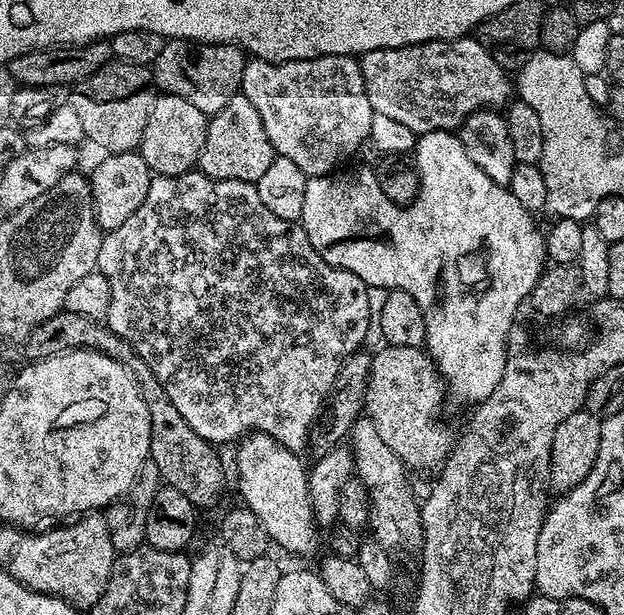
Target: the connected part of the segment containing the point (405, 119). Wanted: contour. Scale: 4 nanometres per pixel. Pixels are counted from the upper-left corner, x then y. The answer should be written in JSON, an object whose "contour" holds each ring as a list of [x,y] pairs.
{"contour":[[[470,35],[461,36],[458,40],[434,40],[413,46],[373,50],[358,57],[358,61],[372,113],[385,114],[385,118],[402,122],[417,134],[458,130],[469,114],[481,108],[502,109],[513,96],[513,80],[507,77],[510,76],[508,69],[501,67],[493,54],[489,54],[489,50]]]}

